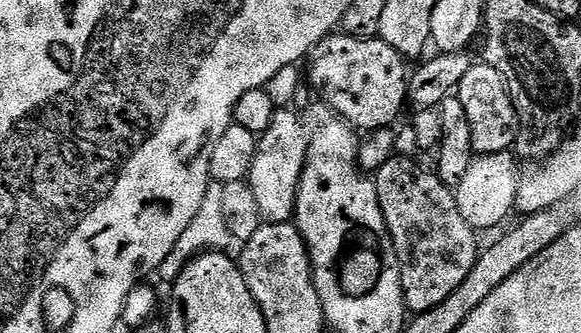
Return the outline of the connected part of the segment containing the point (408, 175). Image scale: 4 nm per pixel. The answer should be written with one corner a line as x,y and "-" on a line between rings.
389,157
376,171
376,185
380,212
384,212
384,220
388,224
396,256
400,260
400,284
407,311
416,315
434,310
436,304
444,304
444,300
448,300
448,296
452,296
452,292
456,292
456,288
464,284
468,272
472,272
480,253
479,235
470,227
468,220
464,220
455,191
443,183
437,173
430,171
429,174
410,158

